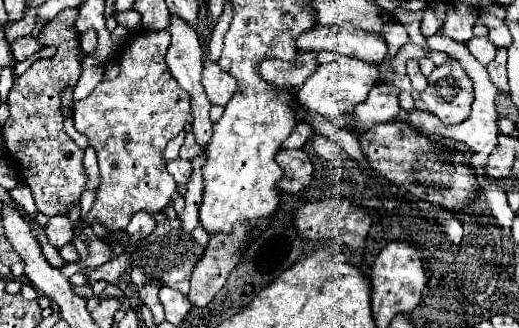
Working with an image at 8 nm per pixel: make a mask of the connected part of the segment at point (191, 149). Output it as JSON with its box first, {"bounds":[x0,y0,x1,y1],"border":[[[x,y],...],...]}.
{"bounds":[179,133,201,159],"border":[[[187,133],[185,143],[181,145],[179,157],[181,157],[181,159],[193,159],[193,157],[195,157],[199,151],[201,151],[201,147],[195,143],[195,135],[193,135],[193,133]]]}

